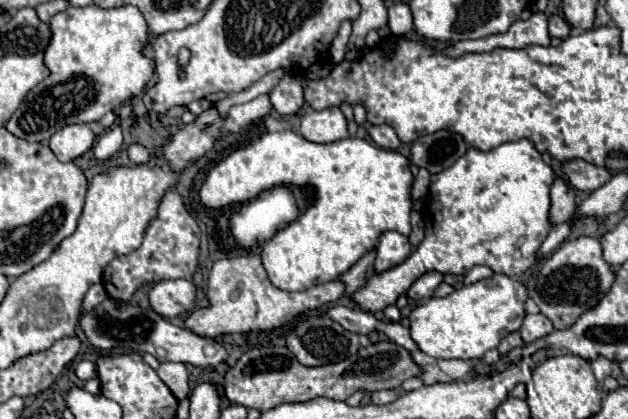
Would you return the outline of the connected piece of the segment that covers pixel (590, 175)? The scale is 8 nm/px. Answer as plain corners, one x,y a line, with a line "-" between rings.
582,159
564,161
562,163
562,173
572,187
588,187
592,191
602,187
604,183
608,183
612,179
612,175
606,167
598,167
598,165
586,163

